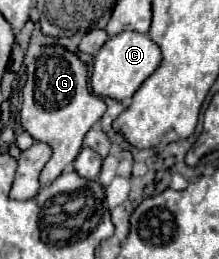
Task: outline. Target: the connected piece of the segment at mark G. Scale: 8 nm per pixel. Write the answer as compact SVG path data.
M62 46L42 48L40 56L28 64L26 74L28 80L22 88L24 100L20 110L20 124L36 142L44 142L52 148L52 158L40 172L40 184L46 186L74 162L76 154L82 150L84 134L102 118L106 104L100 96L94 96L88 90L86 66L78 60L76 54Z

